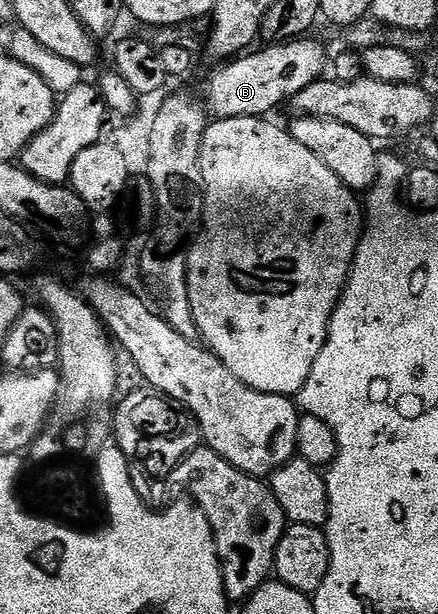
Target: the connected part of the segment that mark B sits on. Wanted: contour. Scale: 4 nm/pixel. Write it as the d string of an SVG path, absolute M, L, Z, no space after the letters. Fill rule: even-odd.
M294 39L284 43L273 43L269 49L258 53L246 52L230 60L213 77L213 86L209 89L207 109L214 118L223 117L265 117L272 109L284 106L303 87L322 80L327 73L325 49L317 41Z

